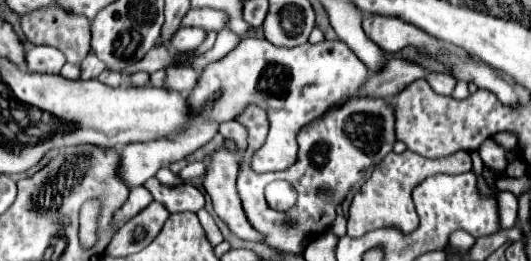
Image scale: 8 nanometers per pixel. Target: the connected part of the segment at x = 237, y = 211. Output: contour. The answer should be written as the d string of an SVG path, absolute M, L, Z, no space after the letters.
M215 151L207 173L203 187L211 195L213 209L219 215L219 219L239 237L245 241L263 241L265 235L255 231L253 225L249 223L241 199L235 189L237 181L237 167L233 165L235 155L229 151Z

